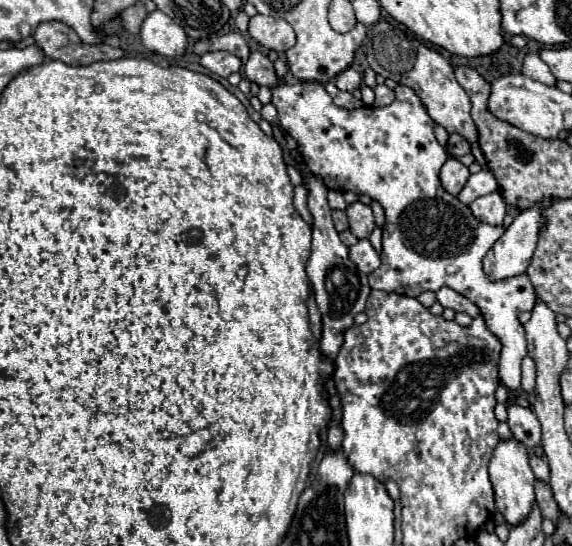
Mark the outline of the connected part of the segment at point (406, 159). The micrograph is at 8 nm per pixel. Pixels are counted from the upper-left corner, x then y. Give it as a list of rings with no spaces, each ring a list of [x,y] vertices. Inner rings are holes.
[[[301,81],[301,83],[295,83],[295,85],[277,85],[273,89],[273,101],[271,101],[275,107],[277,107],[277,113],[279,113],[279,125],[281,129],[293,137],[297,141],[297,149],[291,151],[291,159],[295,163],[295,167],[299,171],[311,171],[313,175],[321,177],[323,183],[327,185],[327,189],[333,189],[333,191],[353,191],[353,193],[359,193],[359,195],[369,195],[371,199],[375,199],[377,203],[381,203],[381,207],[385,209],[385,215],[387,215],[387,221],[385,221],[385,227],[383,227],[383,251],[381,251],[381,267],[369,275],[369,285],[371,289],[381,289],[381,291],[395,291],[395,293],[401,293],[401,295],[409,295],[409,297],[419,297],[423,291],[439,291],[441,287],[451,287],[453,291],[461,293],[463,297],[467,297],[469,301],[473,301],[481,315],[483,315],[483,321],[487,325],[487,329],[501,341],[501,355],[499,355],[499,377],[501,381],[505,383],[507,389],[513,389],[517,391],[521,387],[521,359],[527,355],[527,341],[525,341],[525,329],[519,321],[519,315],[523,311],[531,311],[533,305],[535,305],[535,289],[529,281],[527,275],[519,275],[519,277],[511,277],[507,281],[491,281],[485,273],[483,273],[483,257],[487,255],[487,251],[493,247],[493,243],[503,235],[503,227],[495,227],[495,225],[487,225],[487,223],[481,223],[473,217],[471,209],[467,205],[463,205],[455,195],[447,193],[443,187],[441,187],[441,181],[439,181],[439,169],[441,165],[447,161],[447,153],[445,149],[439,145],[439,141],[435,139],[433,135],[433,127],[435,127],[435,121],[429,117],[423,101],[417,97],[417,93],[407,87],[407,85],[397,85],[395,87],[395,101],[387,107],[361,107],[361,109],[355,109],[355,111],[349,111],[349,109],[343,109],[343,107],[337,107],[333,101],[331,101],[331,95],[325,91],[325,87],[317,81]]]

